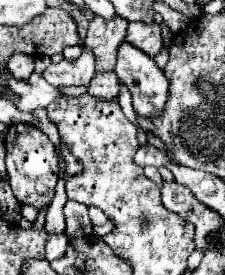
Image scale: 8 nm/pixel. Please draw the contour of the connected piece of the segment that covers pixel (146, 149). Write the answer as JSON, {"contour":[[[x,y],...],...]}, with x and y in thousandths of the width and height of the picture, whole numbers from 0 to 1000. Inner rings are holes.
{"contour":[[[667,524],[622,531],[613,553],[604,553],[604,567],[596,567],[596,596],[631,604],[631,611],[640,604],[693,604],[693,611],[711,611],[729,589],[756,589],[756,575],[720,545],[702,545],[702,538],[667,531]]]}

